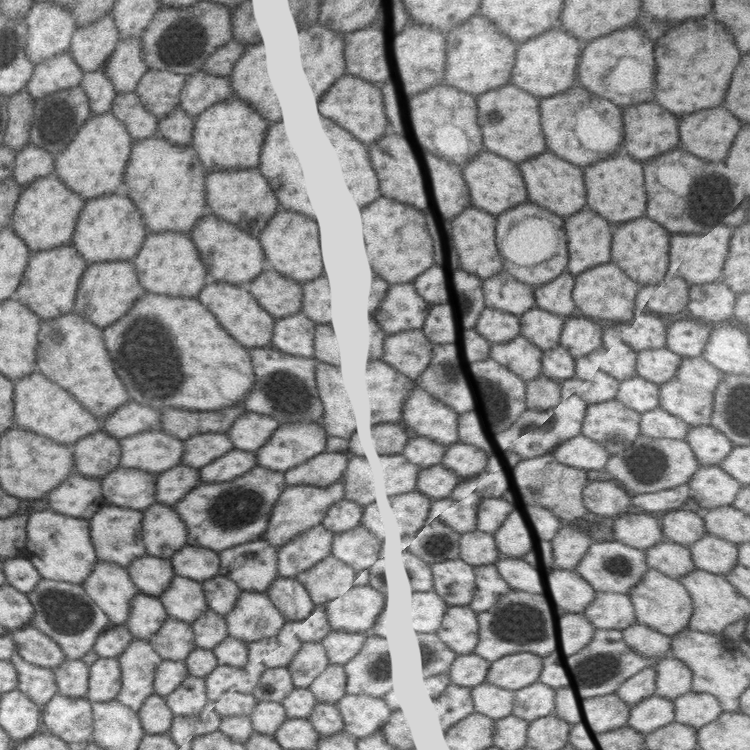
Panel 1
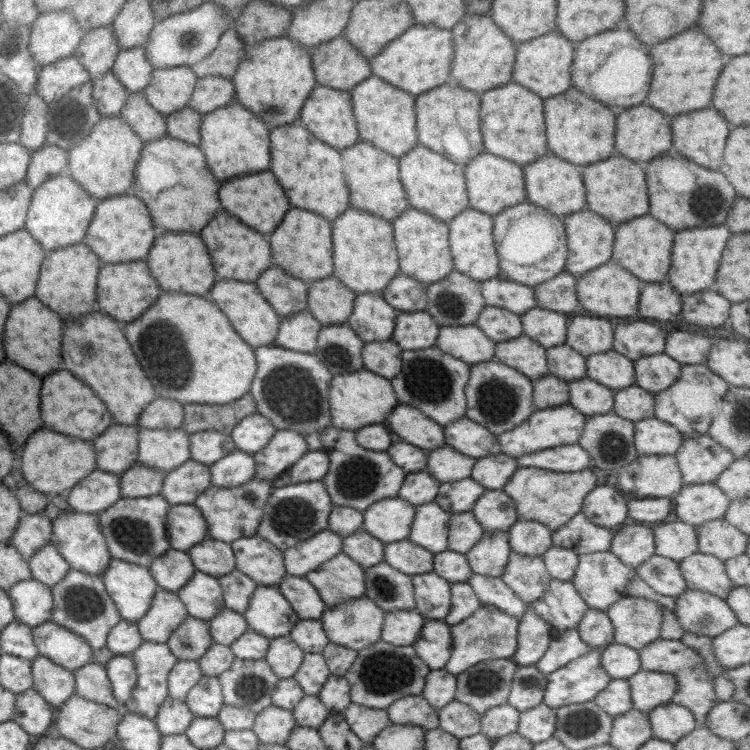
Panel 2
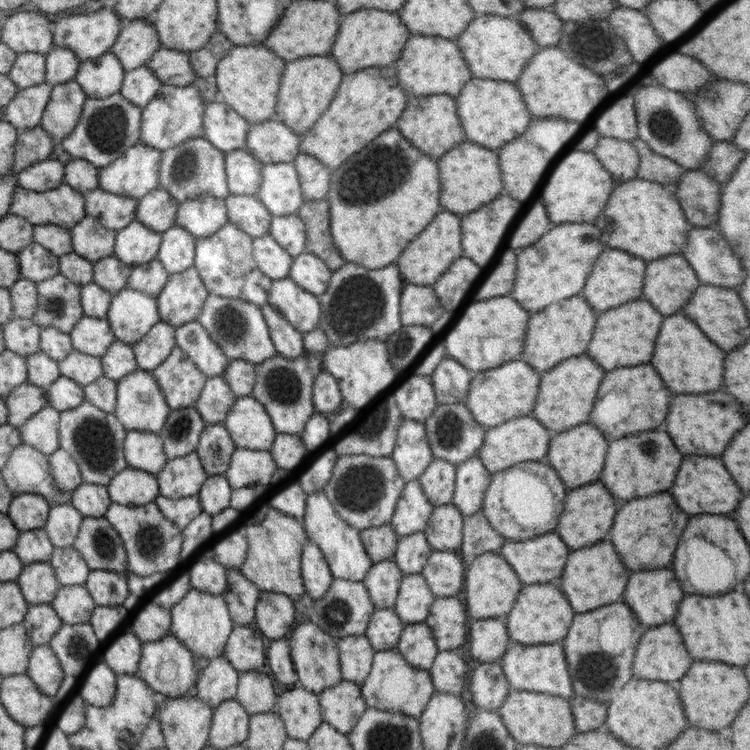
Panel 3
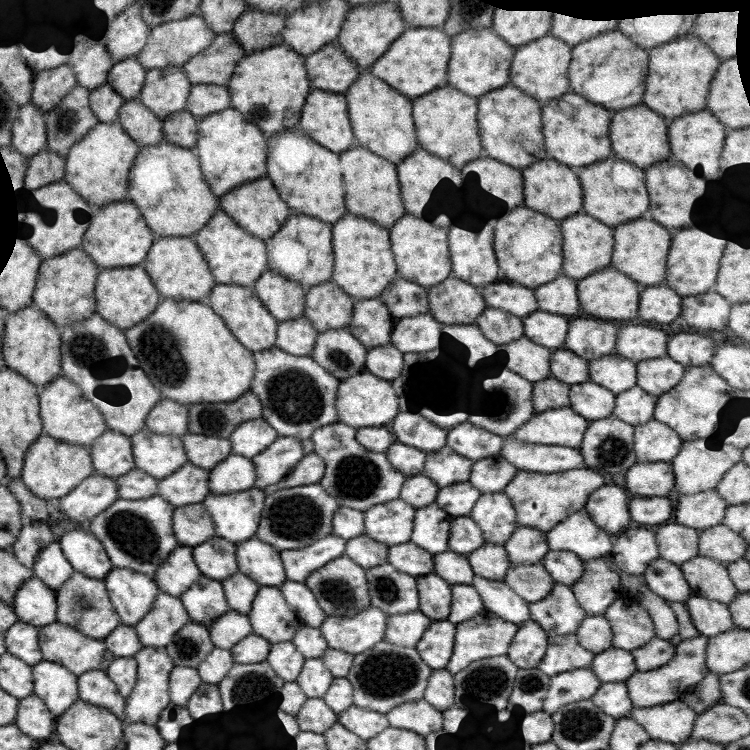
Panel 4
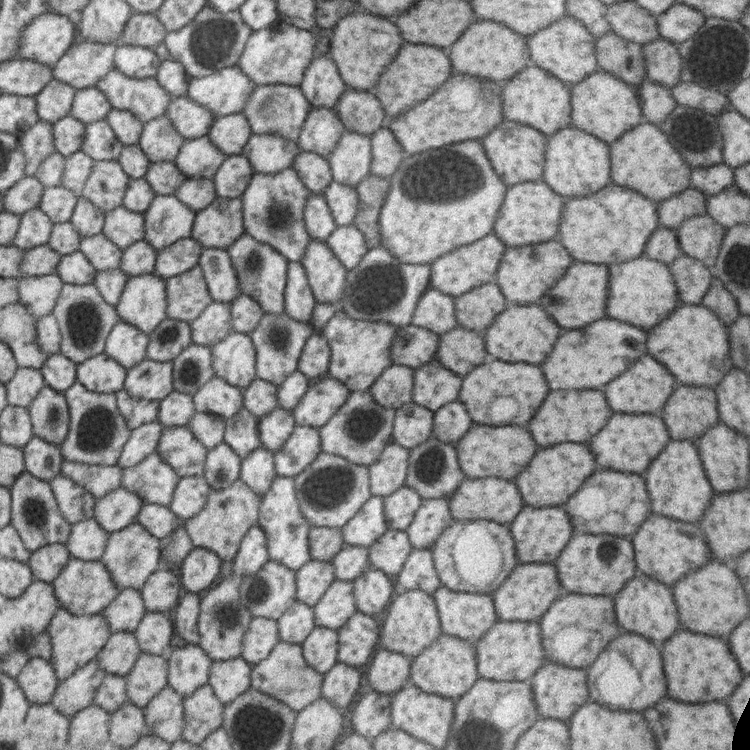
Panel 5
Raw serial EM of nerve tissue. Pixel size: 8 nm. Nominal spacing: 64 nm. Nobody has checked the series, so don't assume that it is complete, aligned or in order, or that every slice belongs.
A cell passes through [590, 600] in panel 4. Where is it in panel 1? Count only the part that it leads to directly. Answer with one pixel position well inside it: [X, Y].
[611, 567]

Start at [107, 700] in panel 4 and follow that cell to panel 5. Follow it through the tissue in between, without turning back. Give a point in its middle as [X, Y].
[145, 29]

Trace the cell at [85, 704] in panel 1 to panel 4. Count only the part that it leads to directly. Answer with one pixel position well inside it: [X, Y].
[89, 731]

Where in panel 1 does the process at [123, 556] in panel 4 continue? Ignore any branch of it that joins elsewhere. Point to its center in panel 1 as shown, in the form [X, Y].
[115, 532]

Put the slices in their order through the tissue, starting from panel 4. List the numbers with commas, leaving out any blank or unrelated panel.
4, 2, 3, 5, 1

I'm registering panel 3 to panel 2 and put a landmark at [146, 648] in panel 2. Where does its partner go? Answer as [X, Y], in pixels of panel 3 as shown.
[73, 197]

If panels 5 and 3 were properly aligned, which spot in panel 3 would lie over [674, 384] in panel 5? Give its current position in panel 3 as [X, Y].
[647, 266]

